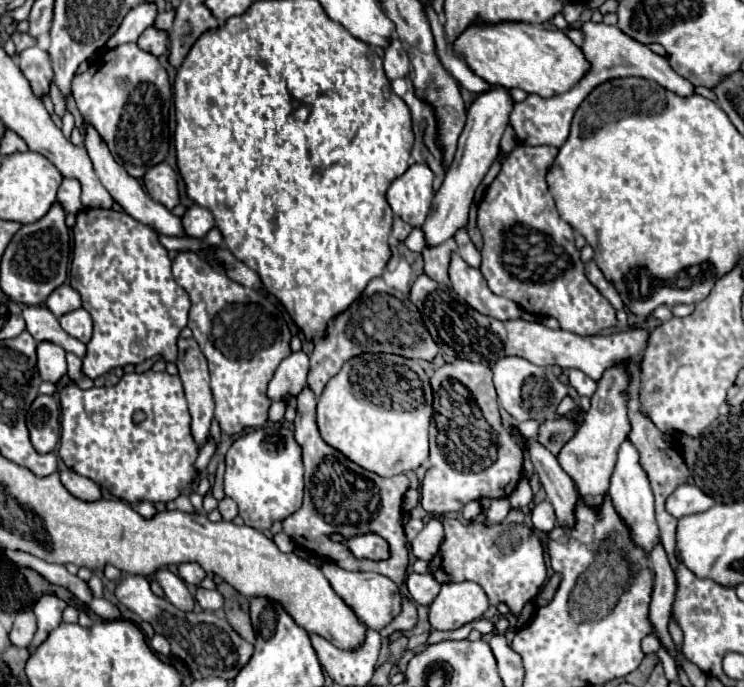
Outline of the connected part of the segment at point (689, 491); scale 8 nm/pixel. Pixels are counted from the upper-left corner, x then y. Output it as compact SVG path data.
M680 485L668 499L666 499L666 511L670 515L678 517L686 517L692 513L700 513L706 511L714 505L714 499L704 495L696 485Z

